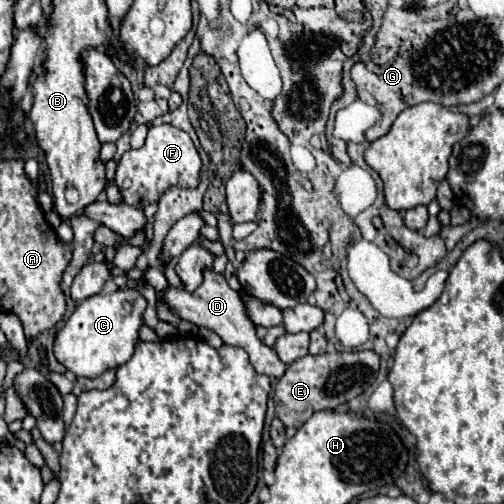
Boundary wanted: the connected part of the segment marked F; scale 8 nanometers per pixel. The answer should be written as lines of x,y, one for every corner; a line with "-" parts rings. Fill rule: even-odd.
158,125
150,127
146,141
140,149
128,149
116,167
116,185
120,189
122,201
130,207
144,209
148,203
158,201
164,191
168,191
174,185
182,187
196,187
198,185
198,173
200,173
200,155
182,129
176,129
172,125
-
124,179
132,181
130,189
122,189

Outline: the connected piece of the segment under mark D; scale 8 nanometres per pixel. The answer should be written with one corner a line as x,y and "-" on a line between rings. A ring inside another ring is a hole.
204,269
204,281
192,293
168,285
166,291
164,291
164,295
162,295
162,303
174,315
178,315
180,319
186,319
186,321
190,321
190,323
194,323
198,327
208,327
208,329
216,331
226,345
242,347
250,355
250,361
252,361
252,365
254,365
254,369
258,373
262,373
262,375
284,375
284,367
286,365
276,357
276,351
272,347
266,347
256,337
256,331
254,331
252,321
250,319
244,319
248,315
246,315
244,301
240,297
240,293
234,291
234,289
230,289
230,285
226,283
224,275
214,273
212,269

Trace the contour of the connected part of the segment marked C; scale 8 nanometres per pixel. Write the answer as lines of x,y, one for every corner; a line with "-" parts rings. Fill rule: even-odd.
118,289
114,293
98,293
84,299
54,339
54,357
76,377
98,377
104,369
120,367
132,357
138,343
138,329
144,323
142,315
146,299
138,291

